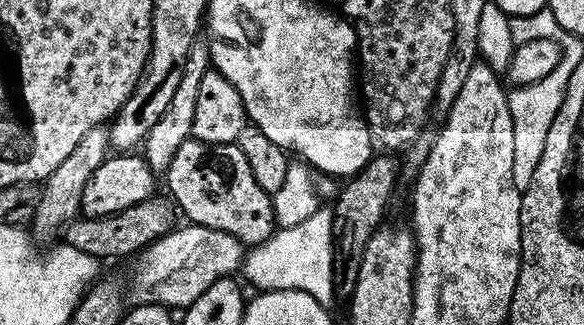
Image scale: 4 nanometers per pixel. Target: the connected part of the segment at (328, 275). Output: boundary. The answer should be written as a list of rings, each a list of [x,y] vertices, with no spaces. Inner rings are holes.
[[[320,206],[304,222],[287,228],[279,227],[262,244],[253,245],[244,258],[241,275],[261,291],[299,289],[311,294],[316,302],[327,306],[336,300],[334,291],[334,213]],[[252,252],[252,253],[250,253]]]

